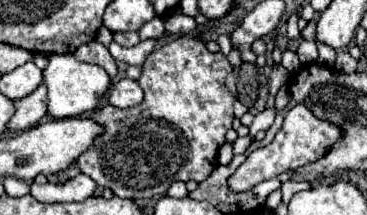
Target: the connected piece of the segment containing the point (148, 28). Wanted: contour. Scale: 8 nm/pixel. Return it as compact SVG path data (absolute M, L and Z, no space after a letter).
M154 16L148 24L144 24L140 30L138 30L140 38L142 40L148 40L148 38L160 38L164 34L164 20L160 16Z

